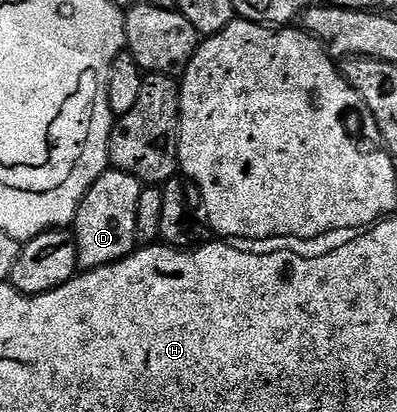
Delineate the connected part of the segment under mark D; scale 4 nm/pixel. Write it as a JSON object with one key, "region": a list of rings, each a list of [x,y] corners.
{"region":[[[109,170],[102,173],[98,182],[82,198],[76,211],[74,235],[80,268],[91,270],[113,264],[132,255],[137,247],[138,198],[141,183],[125,172]]]}

